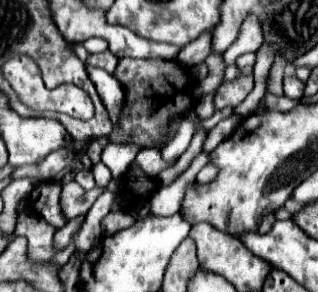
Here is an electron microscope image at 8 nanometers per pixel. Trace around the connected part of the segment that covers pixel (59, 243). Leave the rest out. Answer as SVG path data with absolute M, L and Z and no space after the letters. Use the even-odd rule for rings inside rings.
M78 216L78 218L70 220L64 228L60 228L60 230L56 232L56 248L58 248L58 250L62 250L62 248L66 248L66 246L68 246L68 242L70 242L70 238L72 238L72 232L74 232L74 228L78 226L80 218L82 218L82 216Z

